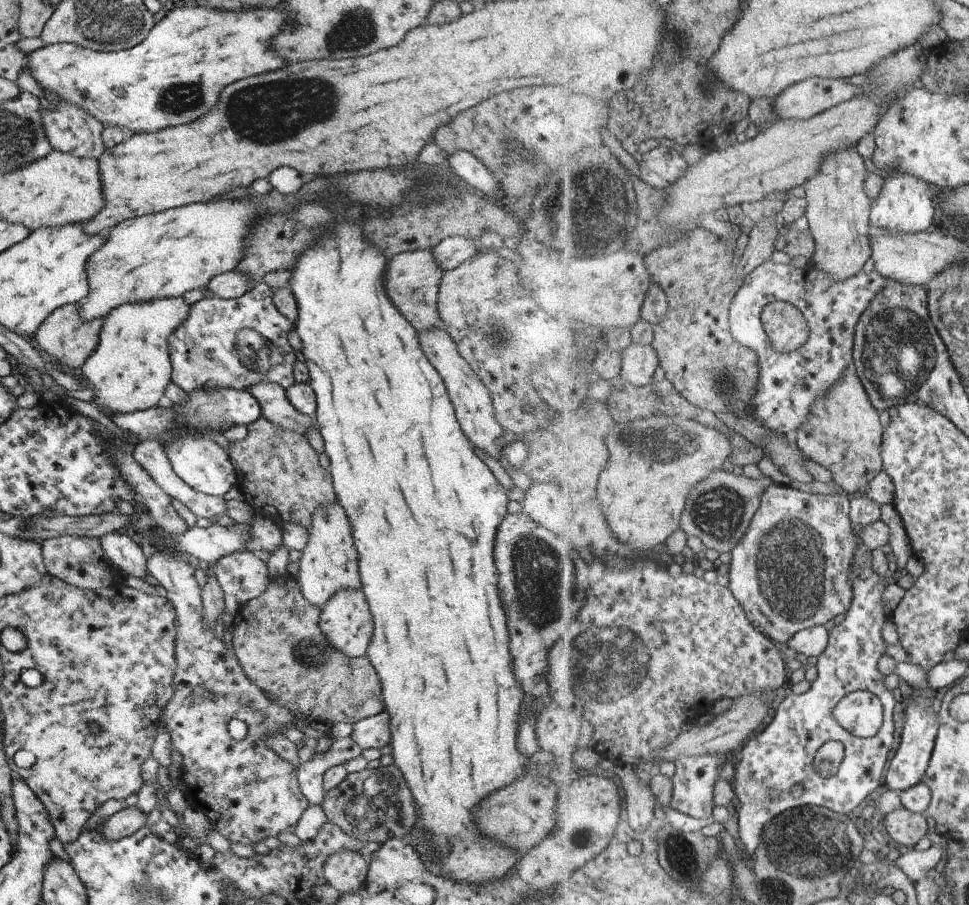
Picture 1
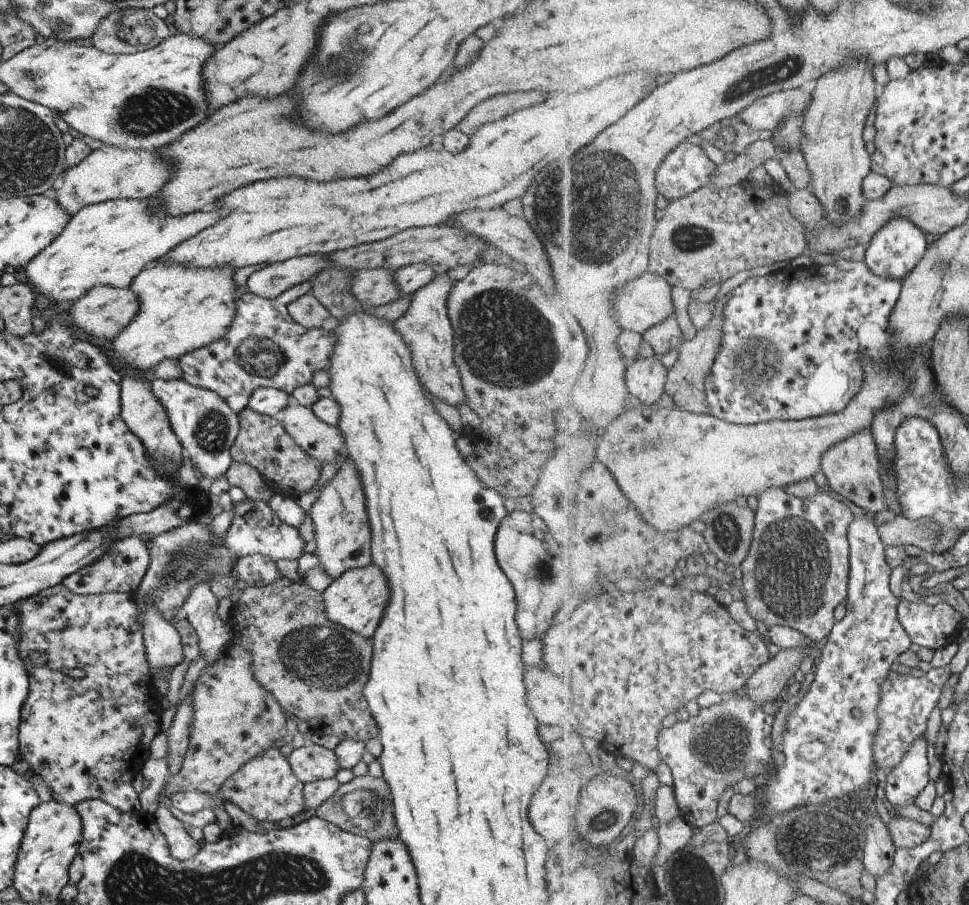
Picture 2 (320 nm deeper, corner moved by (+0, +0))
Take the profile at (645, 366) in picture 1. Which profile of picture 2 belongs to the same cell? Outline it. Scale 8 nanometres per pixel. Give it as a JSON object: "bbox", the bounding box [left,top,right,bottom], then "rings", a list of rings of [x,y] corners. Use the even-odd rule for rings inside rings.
{"bbox":[626,356,668,404],"rings":[[[659,356],[630,363],[626,382],[631,394],[642,404],[657,404],[663,398],[668,381],[668,370]]]}

